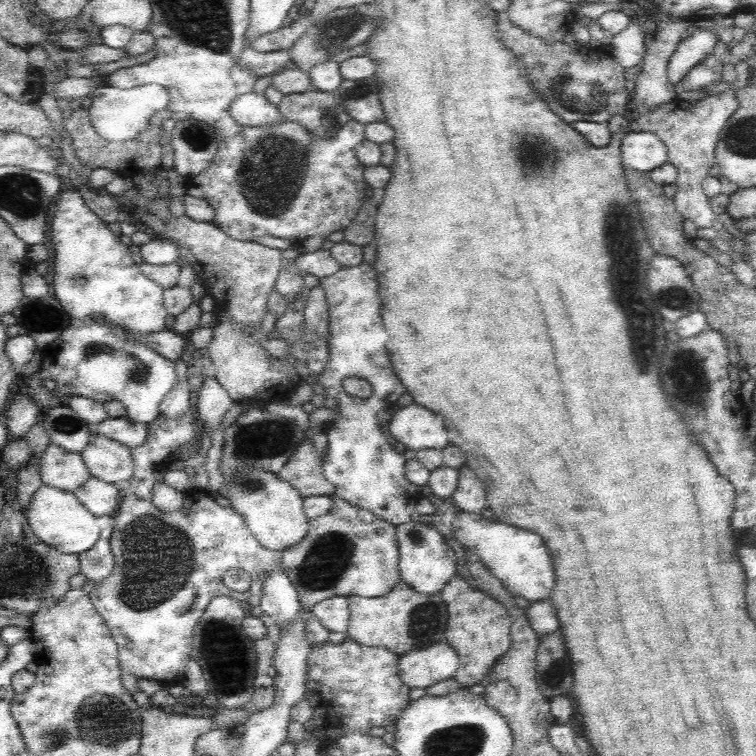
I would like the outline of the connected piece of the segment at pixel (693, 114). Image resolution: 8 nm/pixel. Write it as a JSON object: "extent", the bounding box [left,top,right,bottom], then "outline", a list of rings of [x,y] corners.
{"extent":[636,88,738,228],"outline":[[[729,88],[723,93],[709,95],[697,102],[694,106],[678,98],[664,104],[651,106],[646,114],[636,116],[636,124],[640,126],[640,131],[653,132],[666,145],[668,149],[667,161],[677,168],[677,177],[674,184],[677,191],[673,195],[675,209],[684,219],[691,220],[697,228],[712,228],[718,220],[716,213],[712,211],[709,196],[704,192],[703,182],[710,175],[710,168],[715,162],[715,148],[719,134],[722,132],[728,119],[738,108],[738,99]]]}

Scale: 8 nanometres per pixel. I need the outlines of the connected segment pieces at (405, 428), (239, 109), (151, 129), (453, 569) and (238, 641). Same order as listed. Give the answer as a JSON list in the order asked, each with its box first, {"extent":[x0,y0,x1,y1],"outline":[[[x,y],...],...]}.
[{"extent":[389,404,448,450],"outline":[[[420,404],[398,408],[389,426],[391,440],[404,444],[410,450],[443,450],[448,444],[448,430],[444,426],[444,418],[422,408]]]},{"extent":[229,91,283,127],"outline":[[[254,91],[238,96],[229,108],[232,118],[243,127],[264,127],[283,120],[280,109],[266,95]]]},{"extent":[60,108,170,177],"outline":[[[80,108],[76,112],[67,115],[64,119],[64,129],[60,134],[70,135],[72,137],[72,144],[75,150],[75,156],[80,163],[84,165],[90,165],[92,170],[95,168],[107,168],[116,175],[124,177],[133,177],[135,172],[146,167],[156,167],[161,164],[161,146],[170,141],[170,135],[168,138],[162,138],[162,124],[163,121],[168,120],[170,117],[170,111],[164,109],[164,112],[158,111],[151,116],[151,121],[146,132],[142,132],[142,136],[138,138],[127,139],[126,141],[112,141],[102,138],[94,127],[91,125],[89,119],[89,109]]]},{"extent":[395,517,457,596],"outline":[[[415,517],[395,526],[399,551],[399,575],[414,591],[426,596],[441,592],[446,583],[457,575],[457,557],[446,544],[444,536]]]},{"extent":[192,596,258,708],"outline":[[[229,596],[212,598],[202,618],[198,620],[192,637],[192,658],[201,666],[209,694],[214,694],[216,700],[226,708],[250,705],[258,664],[255,641],[248,638],[242,628],[245,610],[239,601]]]}]

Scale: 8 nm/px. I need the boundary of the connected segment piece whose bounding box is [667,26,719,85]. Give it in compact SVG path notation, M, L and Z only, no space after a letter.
M702 26L691 36L683 36L682 40L676 45L672 56L669 58L667 76L670 83L675 85L700 60L704 60L708 54L712 54L712 50L714 50L714 46L716 46L718 40L716 29L706 29Z

